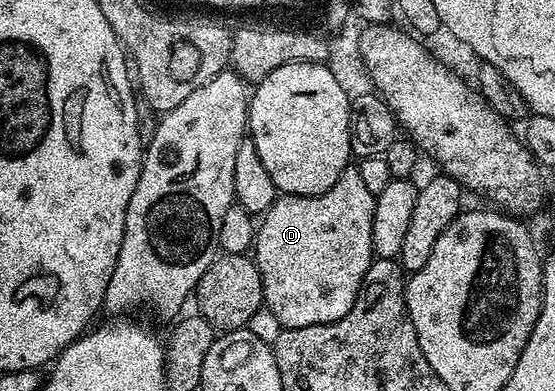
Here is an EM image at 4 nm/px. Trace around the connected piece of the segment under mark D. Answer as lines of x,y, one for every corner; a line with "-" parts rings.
348,166
324,194
279,195
274,205
261,217
262,224
260,220
252,252
256,257
262,279
264,307
272,314
276,314
283,328
331,324
344,318
344,314
352,310
358,292
362,289
364,274
370,261
375,259
372,238
374,197
372,190
368,190
368,185
361,180
360,170
356,166

